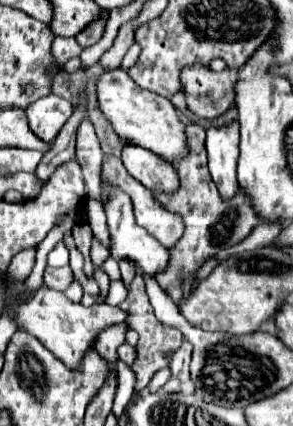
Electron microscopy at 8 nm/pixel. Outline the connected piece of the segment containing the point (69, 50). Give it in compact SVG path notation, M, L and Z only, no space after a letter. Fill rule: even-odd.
M55 36L53 40L53 46L51 46L51 56L53 56L53 64L51 64L51 70L49 74L55 76L59 72L59 68L69 60L69 58L75 58L81 54L81 46L77 44L75 38L61 38L61 36Z

